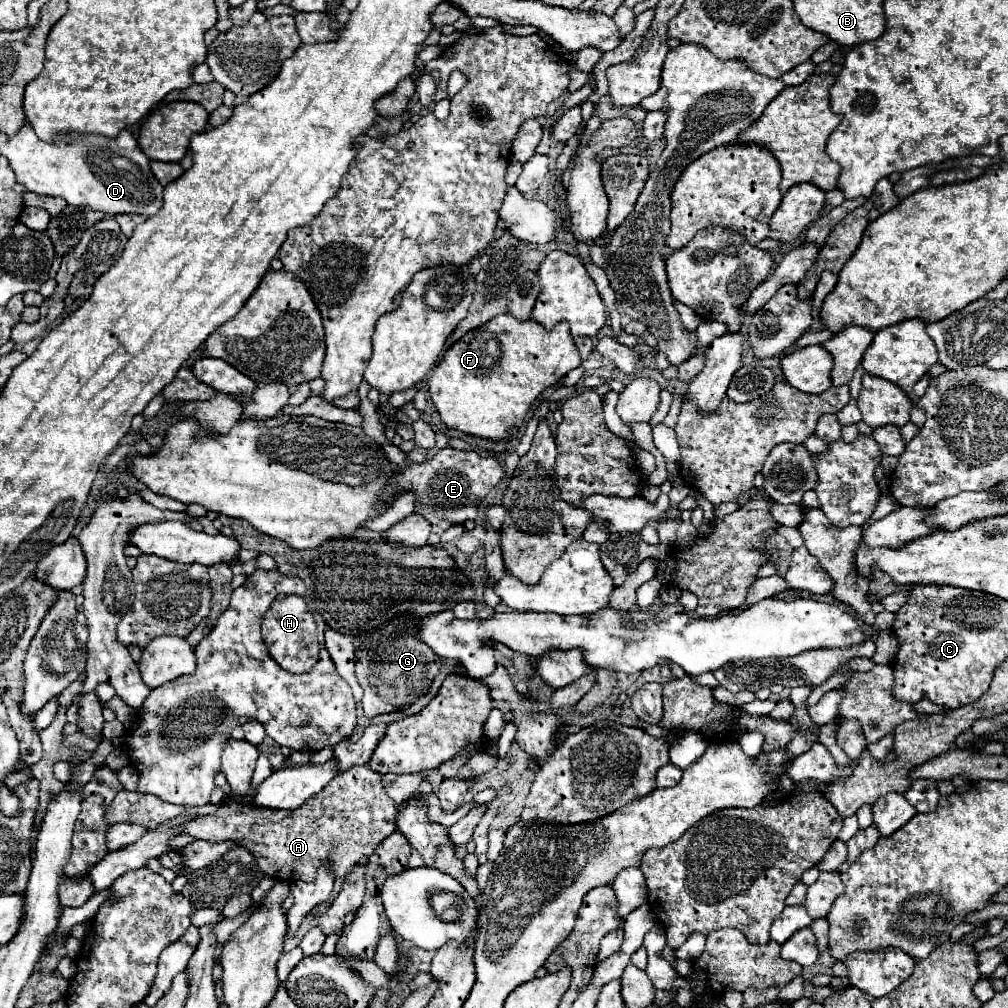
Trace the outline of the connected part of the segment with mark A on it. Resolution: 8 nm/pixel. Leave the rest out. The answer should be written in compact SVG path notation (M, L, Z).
M351 766L349 770L337 774L325 790L309 798L305 806L299 806L299 810L257 810L253 802L243 804L239 796L229 796L227 806L221 806L217 814L207 814L201 818L189 818L185 826L181 826L183 834L189 834L193 838L203 838L209 842L221 842L221 840L235 840L239 846L253 852L257 858L259 868L281 882L313 882L317 876L317 870L323 866L325 860L330 860L331 868L337 878L345 878L354 866L359 864L361 858L369 858L379 842L395 832L395 816L397 806L395 802L383 792L381 786L381 774L371 770L369 766Z

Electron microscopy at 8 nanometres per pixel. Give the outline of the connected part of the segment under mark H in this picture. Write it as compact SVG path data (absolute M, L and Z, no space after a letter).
M287 596L283 602L273 602L271 610L263 618L261 634L275 662L293 674L307 672L319 660L319 640L315 632L315 620L301 596Z

